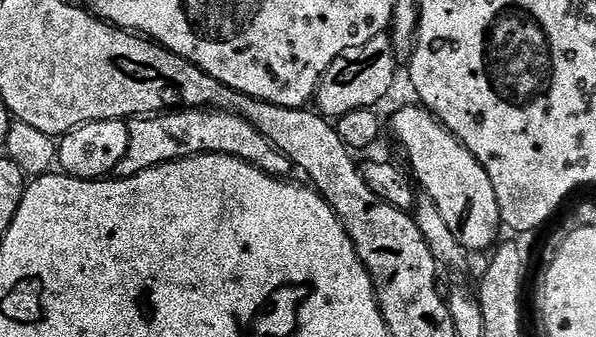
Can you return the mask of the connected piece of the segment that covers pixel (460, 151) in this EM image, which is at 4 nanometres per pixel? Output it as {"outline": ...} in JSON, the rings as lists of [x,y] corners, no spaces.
{"outline":[[[413,107],[402,108],[394,116],[394,136],[402,143],[402,148],[406,151],[407,158],[410,159],[411,169],[409,168],[409,171],[412,173],[413,179],[419,185],[422,183],[426,187],[423,188],[425,195],[430,196],[436,202],[445,225],[448,226],[448,230],[452,230],[452,234],[455,235],[456,242],[460,246],[465,248],[468,253],[486,252],[493,249],[499,243],[498,228],[503,227],[503,222],[500,206],[496,202],[496,190],[492,190],[492,182],[488,178],[484,166],[480,166],[476,157],[427,108]]]}

